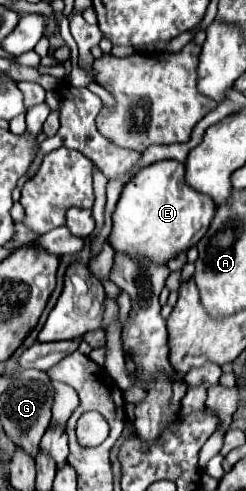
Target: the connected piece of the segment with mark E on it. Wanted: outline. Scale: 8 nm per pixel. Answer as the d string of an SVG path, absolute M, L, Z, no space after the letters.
M161 160L141 168L121 192L113 212L113 250L129 256L143 256L153 262L167 262L169 258L187 252L207 232L215 214L211 196L199 194L185 182L185 164L177 160Z

